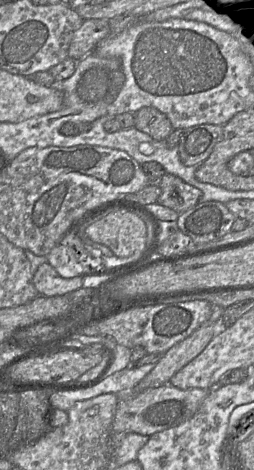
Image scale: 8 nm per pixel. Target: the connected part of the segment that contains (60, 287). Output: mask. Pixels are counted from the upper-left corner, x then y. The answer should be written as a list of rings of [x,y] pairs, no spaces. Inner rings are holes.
[[[47,261],[38,266],[34,273],[33,282],[39,293],[44,296],[58,296],[83,287],[83,276],[66,278]]]

